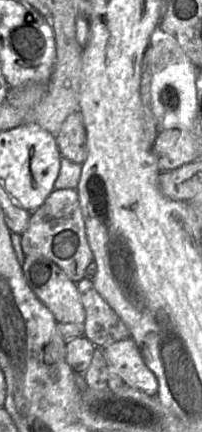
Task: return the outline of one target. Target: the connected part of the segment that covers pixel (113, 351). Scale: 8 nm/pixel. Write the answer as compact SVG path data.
M133 339L112 343L103 348L103 353L110 368L122 378L124 384L147 395L157 395L158 380L145 364Z

